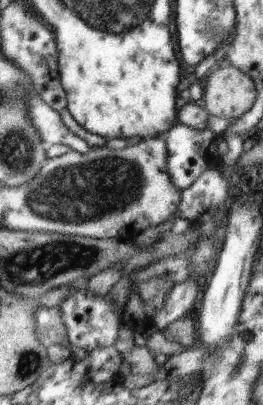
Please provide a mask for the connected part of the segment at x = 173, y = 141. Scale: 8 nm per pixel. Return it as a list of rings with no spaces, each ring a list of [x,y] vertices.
[[[178,122],[172,130],[169,130],[165,136],[168,152],[166,170],[168,170],[168,176],[170,176],[172,184],[174,184],[178,190],[183,191],[185,188],[192,186],[194,180],[205,170],[217,168],[217,165],[220,163],[217,146],[221,140],[221,135],[212,132],[212,130],[207,127],[204,130],[194,130],[194,128]]]

